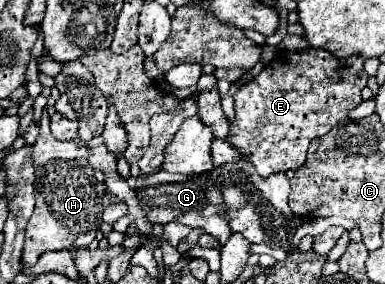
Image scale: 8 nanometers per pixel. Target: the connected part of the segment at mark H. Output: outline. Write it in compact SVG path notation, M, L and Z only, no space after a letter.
M84 159L48 161L36 169L34 181L36 209L26 225L26 243L22 253L24 265L34 265L46 251L88 247L102 225L102 211L108 201L108 189L94 177L92 165Z

